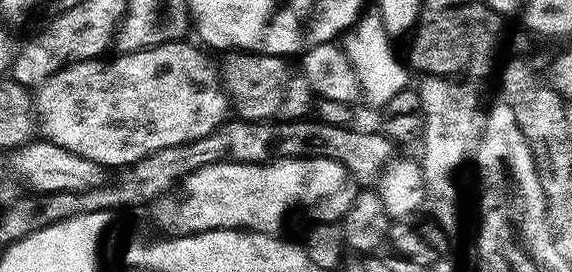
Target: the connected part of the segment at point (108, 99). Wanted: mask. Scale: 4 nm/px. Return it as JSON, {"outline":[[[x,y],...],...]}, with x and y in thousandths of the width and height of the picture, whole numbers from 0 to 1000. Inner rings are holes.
{"outline":[[[336,147],[285,154],[274,169],[227,176],[224,191],[180,199],[136,235],[136,250],[101,287],[79,298],[66,335],[75,489],[101,533],[180,603],[240,596],[287,544],[372,489],[386,460],[385,346],[378,335],[381,257],[372,217],[369,228],[362,191],[348,184],[343,162]]]}

